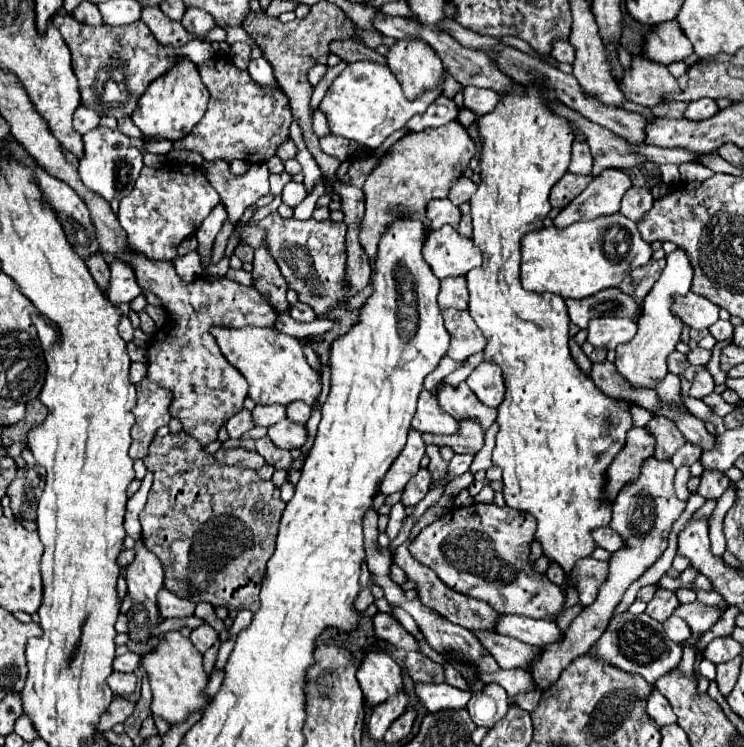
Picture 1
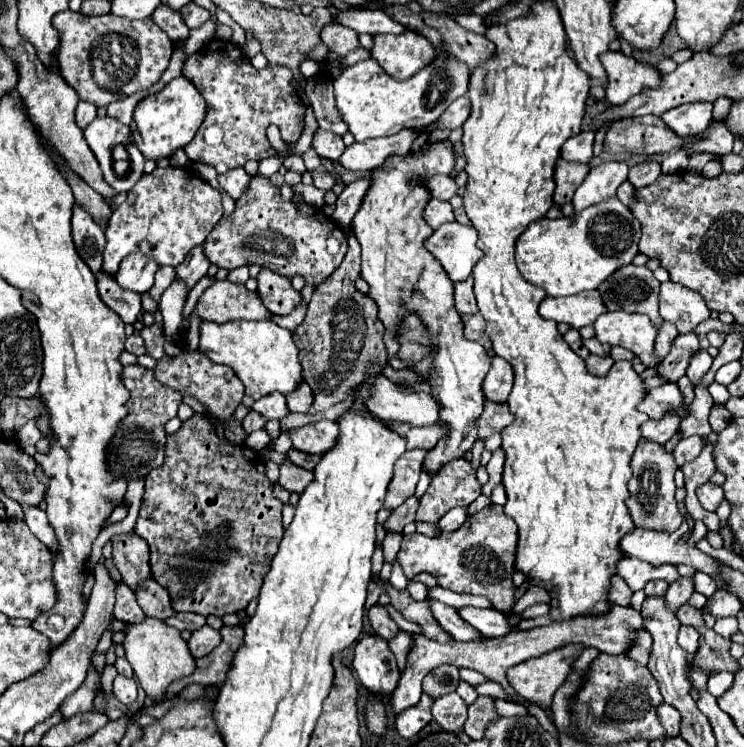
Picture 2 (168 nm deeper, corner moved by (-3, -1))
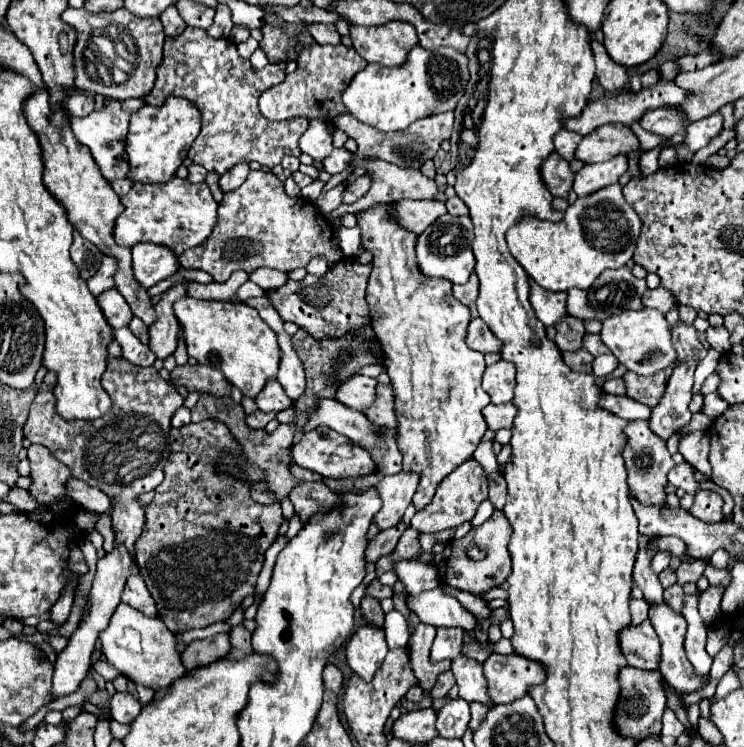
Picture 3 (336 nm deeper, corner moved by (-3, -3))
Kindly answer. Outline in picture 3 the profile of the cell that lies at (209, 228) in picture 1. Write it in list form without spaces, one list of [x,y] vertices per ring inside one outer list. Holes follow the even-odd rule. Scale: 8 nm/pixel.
[[[179,283],[175,287],[171,287],[169,291],[163,293],[163,299],[155,305],[157,311],[157,321],[149,327],[149,349],[159,357],[159,359],[167,359],[169,355],[175,353],[177,349],[177,341],[179,341],[179,325],[177,325],[177,317],[173,313],[173,303],[181,297],[185,297],[185,285],[187,283]]]

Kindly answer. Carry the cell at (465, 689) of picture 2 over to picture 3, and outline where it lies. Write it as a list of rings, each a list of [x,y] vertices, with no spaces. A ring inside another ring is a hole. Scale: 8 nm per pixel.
[[[471,703],[471,721],[469,721],[469,729],[475,731],[475,729],[481,725],[481,721],[483,721],[483,717],[485,717],[487,711],[489,711],[489,707],[483,705],[483,703]]]

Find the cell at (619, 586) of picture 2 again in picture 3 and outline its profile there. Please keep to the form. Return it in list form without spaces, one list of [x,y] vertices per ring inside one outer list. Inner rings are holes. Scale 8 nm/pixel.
[[[631,599],[631,615],[633,615],[633,625],[641,625],[647,619],[649,605],[643,599]]]

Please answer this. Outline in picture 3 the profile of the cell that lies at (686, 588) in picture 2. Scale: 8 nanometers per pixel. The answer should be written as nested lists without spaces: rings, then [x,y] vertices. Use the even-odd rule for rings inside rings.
[[[695,559],[691,563],[681,563],[677,569],[677,583],[689,583],[697,581],[703,575],[703,565],[707,565],[707,559]]]

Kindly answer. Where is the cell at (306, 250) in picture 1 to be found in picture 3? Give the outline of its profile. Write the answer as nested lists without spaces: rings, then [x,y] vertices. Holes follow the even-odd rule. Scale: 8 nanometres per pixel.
[[[251,171],[239,189],[223,195],[217,213],[219,217],[211,237],[179,257],[181,267],[203,269],[217,283],[225,283],[239,269],[253,273],[259,267],[271,267],[289,273],[305,267],[315,255],[327,257],[329,265],[343,259],[343,253],[331,243],[333,229],[323,213],[303,197],[293,199],[285,195],[283,183],[271,171]]]

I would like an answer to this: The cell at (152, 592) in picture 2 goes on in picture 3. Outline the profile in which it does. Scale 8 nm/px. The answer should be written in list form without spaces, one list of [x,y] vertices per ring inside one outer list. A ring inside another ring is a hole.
[[[133,573],[129,579],[127,579],[127,585],[123,589],[123,601],[127,605],[131,605],[133,609],[145,613],[147,617],[157,617],[157,607],[155,607],[155,601],[151,597],[151,593],[147,591],[145,587],[145,581]]]

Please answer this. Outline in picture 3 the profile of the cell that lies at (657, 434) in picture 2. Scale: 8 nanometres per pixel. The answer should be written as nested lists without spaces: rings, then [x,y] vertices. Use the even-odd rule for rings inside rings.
[[[695,361],[677,363],[667,381],[661,403],[651,409],[651,431],[661,439],[669,439],[675,429],[681,429],[691,421],[691,411],[687,407],[691,403],[695,367]]]

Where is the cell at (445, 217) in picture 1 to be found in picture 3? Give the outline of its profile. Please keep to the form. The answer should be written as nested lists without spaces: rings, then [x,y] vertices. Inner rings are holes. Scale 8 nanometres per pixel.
[[[397,201],[391,205],[391,217],[407,231],[423,233],[437,217],[447,213],[445,203],[439,201]]]

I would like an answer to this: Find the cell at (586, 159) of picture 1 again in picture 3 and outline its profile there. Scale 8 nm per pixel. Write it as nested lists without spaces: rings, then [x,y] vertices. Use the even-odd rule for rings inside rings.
[[[561,129],[557,135],[555,135],[555,151],[565,159],[565,161],[571,161],[573,155],[575,155],[575,149],[581,141],[581,135],[573,133],[573,131],[567,131],[567,129]]]

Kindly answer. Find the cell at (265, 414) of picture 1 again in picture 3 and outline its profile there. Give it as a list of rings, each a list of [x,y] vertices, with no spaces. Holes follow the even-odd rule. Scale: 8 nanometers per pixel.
[[[277,379],[267,381],[267,385],[261,389],[259,397],[255,397],[255,403],[259,405],[261,411],[275,411],[275,413],[293,405],[293,401],[285,395],[285,391]]]

